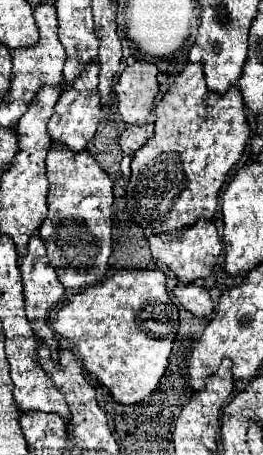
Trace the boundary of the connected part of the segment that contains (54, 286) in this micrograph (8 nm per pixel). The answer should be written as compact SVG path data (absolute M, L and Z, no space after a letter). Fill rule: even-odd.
M39 234L31 236L27 254L19 258L19 272L29 322L45 318L47 312L59 302L65 288L59 282L55 268L47 260L45 244Z

